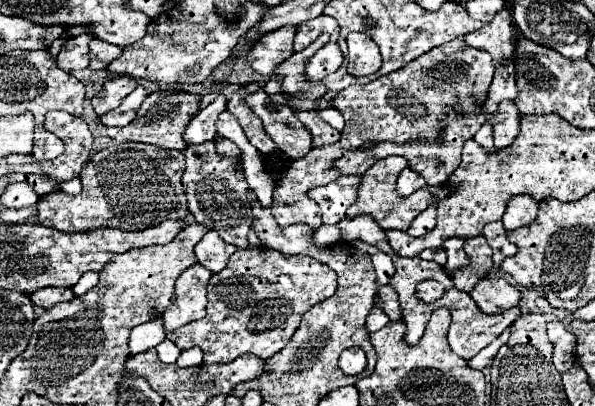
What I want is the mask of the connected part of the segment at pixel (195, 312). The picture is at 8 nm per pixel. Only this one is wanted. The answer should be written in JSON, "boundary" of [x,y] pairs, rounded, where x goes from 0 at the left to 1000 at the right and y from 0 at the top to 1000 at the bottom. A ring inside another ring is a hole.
{"boundary":[[[336,650],[319,655],[319,665],[309,665],[299,680],[296,744],[292,754],[286,754],[286,764],[279,764],[279,773],[272,773],[279,813],[296,813],[346,778],[346,704],[353,680],[356,670]]]}

